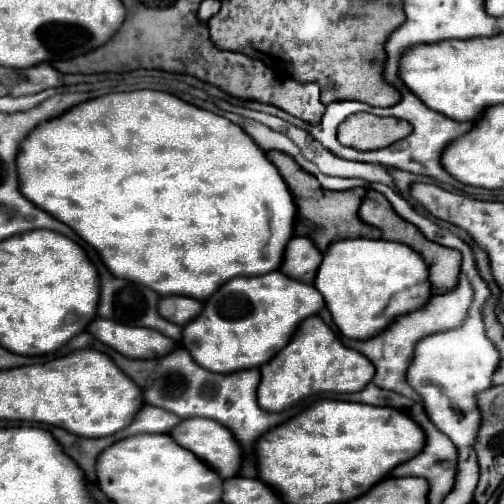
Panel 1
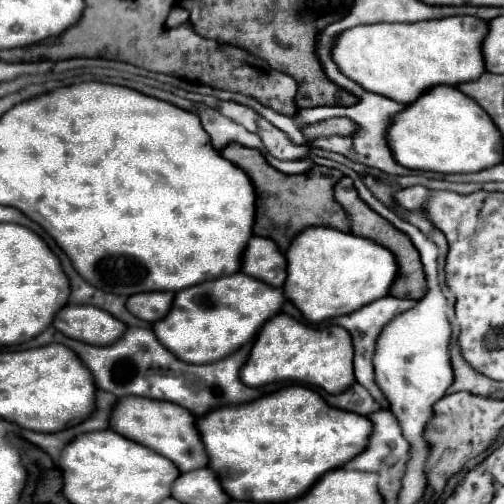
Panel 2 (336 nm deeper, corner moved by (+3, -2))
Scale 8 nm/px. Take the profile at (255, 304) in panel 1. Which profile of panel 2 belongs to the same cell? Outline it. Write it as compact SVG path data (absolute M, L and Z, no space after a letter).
M241 271L175 293L171 311L153 323L155 337L185 363L213 363L245 345L285 303L283 289L267 287Z

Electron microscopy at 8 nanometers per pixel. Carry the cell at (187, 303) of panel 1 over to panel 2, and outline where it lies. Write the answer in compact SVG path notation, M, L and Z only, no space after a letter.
M151 291L151 293L139 293L131 295L127 299L127 309L131 315L135 315L141 321L155 323L167 315L173 303L173 291Z

